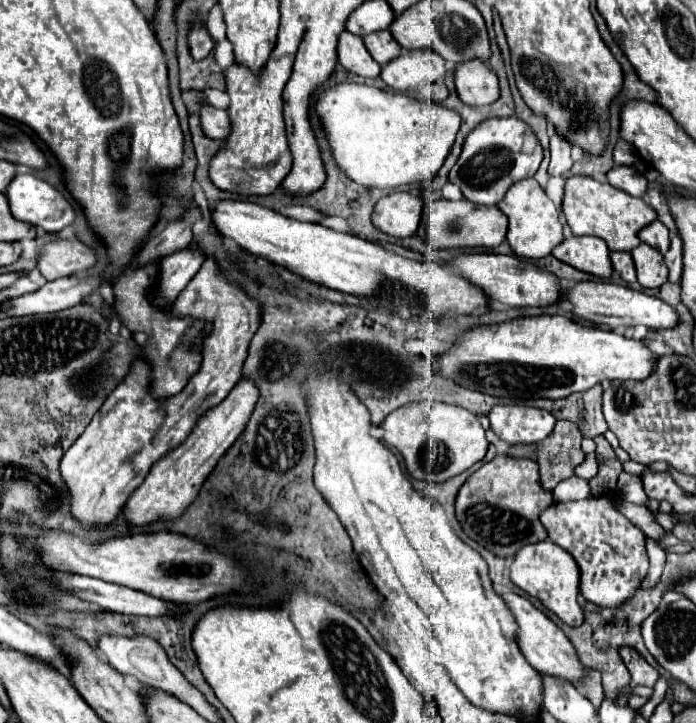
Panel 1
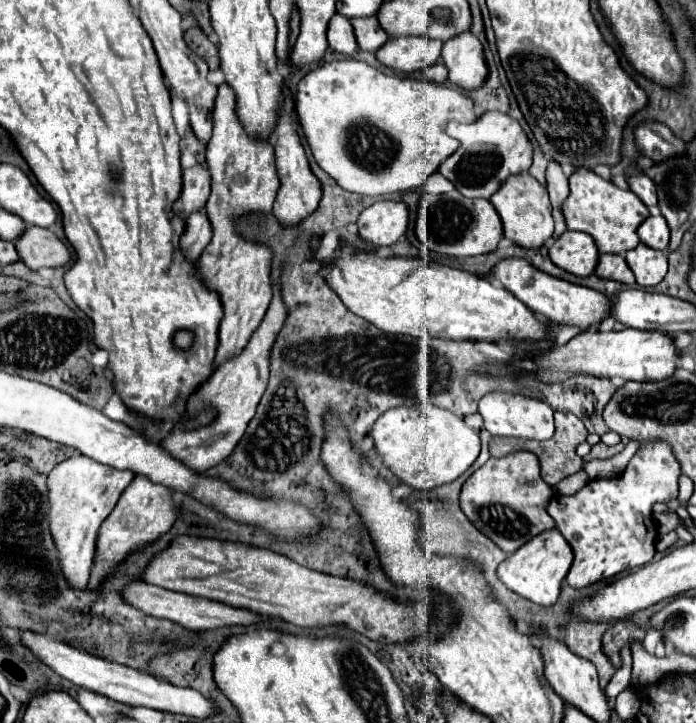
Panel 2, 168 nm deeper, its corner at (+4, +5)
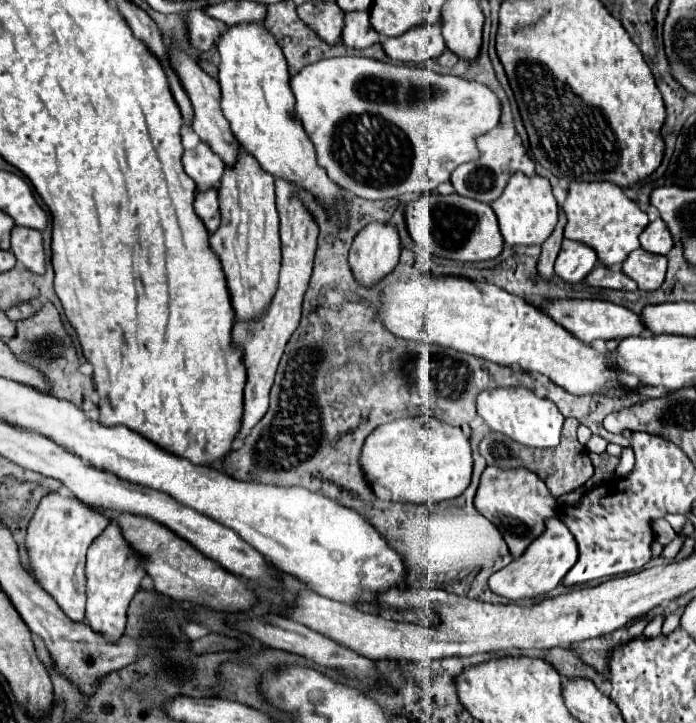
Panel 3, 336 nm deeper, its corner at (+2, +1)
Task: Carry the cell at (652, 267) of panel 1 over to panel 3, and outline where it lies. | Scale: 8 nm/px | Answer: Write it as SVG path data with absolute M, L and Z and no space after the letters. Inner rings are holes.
M636 249L622 263L622 271L638 283L638 289L656 291L666 275L666 257Z

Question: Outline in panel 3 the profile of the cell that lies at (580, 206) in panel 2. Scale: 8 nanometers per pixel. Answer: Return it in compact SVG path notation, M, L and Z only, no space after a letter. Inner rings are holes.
M574 181L564 201L568 217L564 237L584 241L598 253L598 261L606 267L620 265L630 251L638 249L638 235L648 225L648 215L632 199L628 199L618 185L608 181Z

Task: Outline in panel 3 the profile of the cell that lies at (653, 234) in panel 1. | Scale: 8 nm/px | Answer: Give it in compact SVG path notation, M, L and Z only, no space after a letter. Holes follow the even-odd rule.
M662 219L652 221L640 235L640 245L644 251L666 255L672 249L672 235Z

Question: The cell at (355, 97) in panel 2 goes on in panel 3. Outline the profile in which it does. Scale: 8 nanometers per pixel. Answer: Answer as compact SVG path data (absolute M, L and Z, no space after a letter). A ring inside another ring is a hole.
M332 57L332 59L322 59L318 63L312 63L308 67L304 67L298 75L294 75L290 79L290 87L292 93L296 97L296 115L302 121L304 131L308 133L310 141L316 147L316 155L324 157L324 161L318 161L318 165L322 165L328 173L328 177L346 193L352 193L356 197L362 199L370 199L370 201L380 201L380 199L392 199L404 193L430 193L434 191L440 183L450 179L450 173L462 165L468 163L472 159L478 157L478 149L474 145L474 137L478 137L480 133L486 133L486 129L492 129L500 123L500 101L498 97L484 85L480 83L472 83L472 81L464 81L458 77L450 77L450 75L440 75L434 73L426 67L408 67L408 65L392 65L392 63L382 63L376 59L366 59L366 57Z

